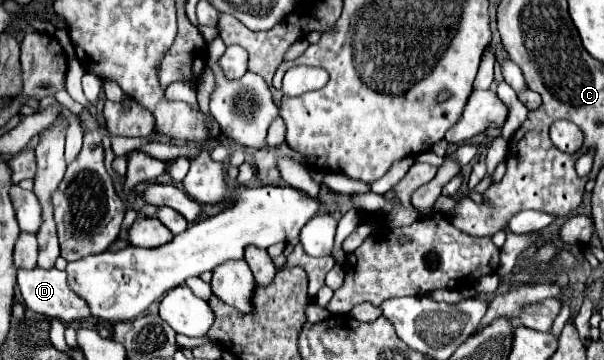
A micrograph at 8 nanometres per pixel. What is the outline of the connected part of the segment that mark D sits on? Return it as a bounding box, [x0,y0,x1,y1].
[18,269,92,323]

